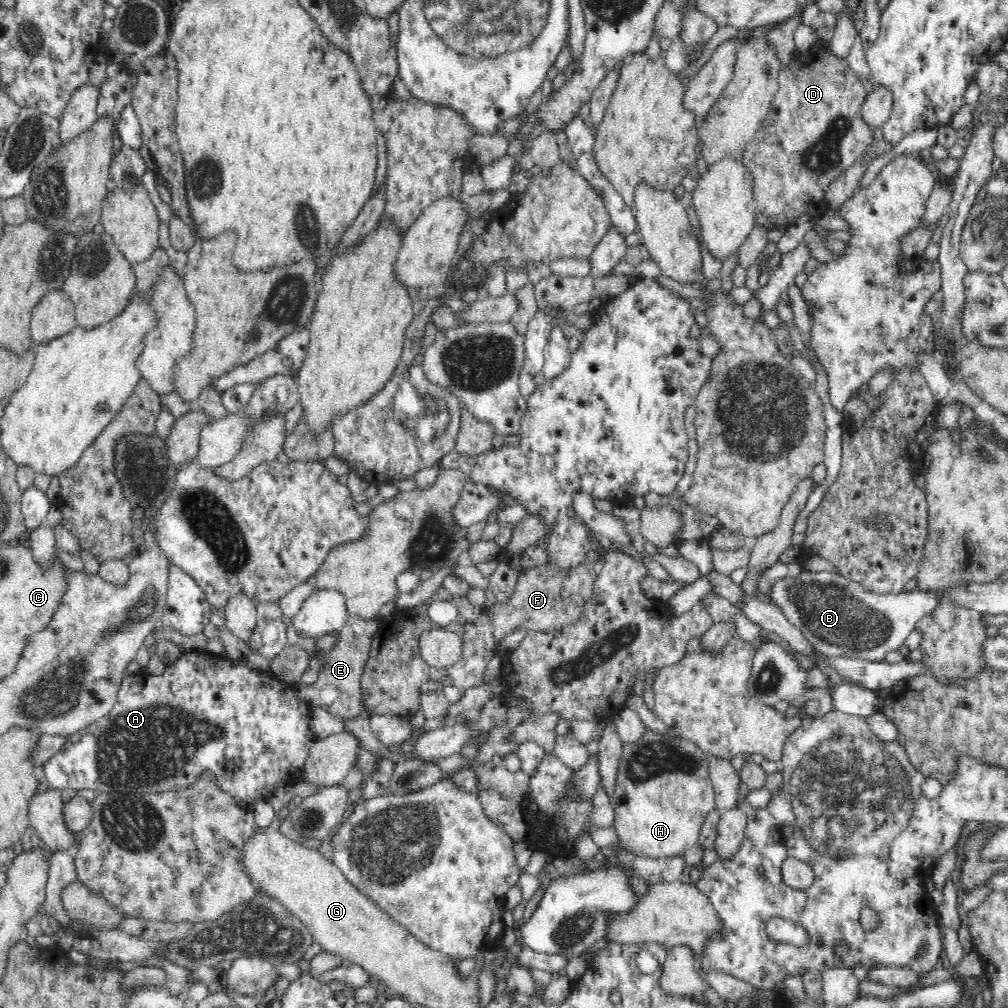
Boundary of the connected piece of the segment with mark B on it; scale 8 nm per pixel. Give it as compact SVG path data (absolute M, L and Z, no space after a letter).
M802 570L797 577L777 579L769 594L788 621L800 629L814 650L824 657L860 658L870 662L882 661L888 652L902 648L917 620L937 605L937 598L929 592L876 594L828 571Z

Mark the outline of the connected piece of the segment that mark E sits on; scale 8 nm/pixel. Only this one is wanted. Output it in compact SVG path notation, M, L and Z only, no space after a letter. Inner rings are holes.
M349 614L345 625L341 628L336 642L330 650L316 649L309 653L312 660L320 662L318 681L309 686L298 684L293 691L310 706L320 706L324 710L338 715L340 718L356 716L361 710L361 677L363 666L367 659L369 646L379 624L374 619L366 619L360 614Z

